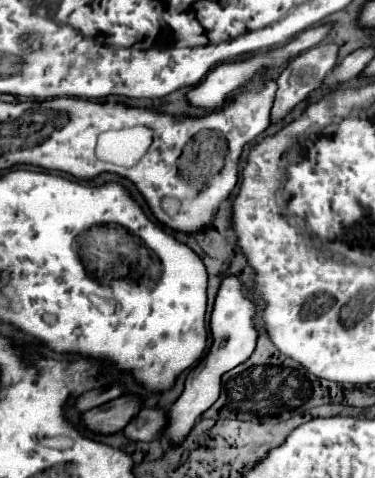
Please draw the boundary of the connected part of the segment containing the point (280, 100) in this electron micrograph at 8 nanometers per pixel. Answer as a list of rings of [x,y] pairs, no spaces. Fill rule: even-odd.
[[[316,45],[294,57],[278,77],[278,91],[272,107],[272,123],[280,123],[300,101],[304,101],[322,79],[336,67],[336,45]]]

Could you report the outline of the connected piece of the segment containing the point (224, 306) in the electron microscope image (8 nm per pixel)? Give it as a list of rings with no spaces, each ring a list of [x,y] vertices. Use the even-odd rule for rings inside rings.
[[[236,275],[226,277],[226,281],[222,281],[218,295],[216,295],[212,315],[210,315],[210,333],[212,333],[210,351],[204,357],[204,361],[200,361],[188,373],[188,377],[184,381],[184,393],[178,397],[178,401],[168,411],[168,427],[164,433],[168,441],[182,441],[182,437],[186,437],[186,433],[192,429],[194,421],[208,407],[212,407],[212,403],[218,399],[222,375],[226,371],[234,369],[236,365],[240,365],[242,361],[246,361],[254,353],[256,341],[258,341],[258,329],[256,329],[256,321],[254,321],[256,303],[252,299],[244,299],[244,289],[248,289],[248,285]],[[224,337],[226,337],[226,343],[222,343]]]

